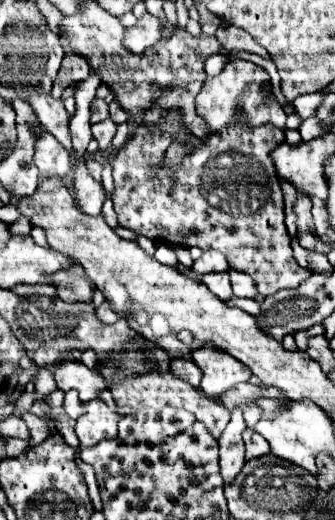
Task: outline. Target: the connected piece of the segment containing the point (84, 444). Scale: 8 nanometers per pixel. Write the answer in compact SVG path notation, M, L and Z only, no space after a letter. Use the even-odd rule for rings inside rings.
M100 398L84 404L86 414L76 420L76 436L80 440L80 450L96 446L100 440L118 436L120 412L110 410Z

